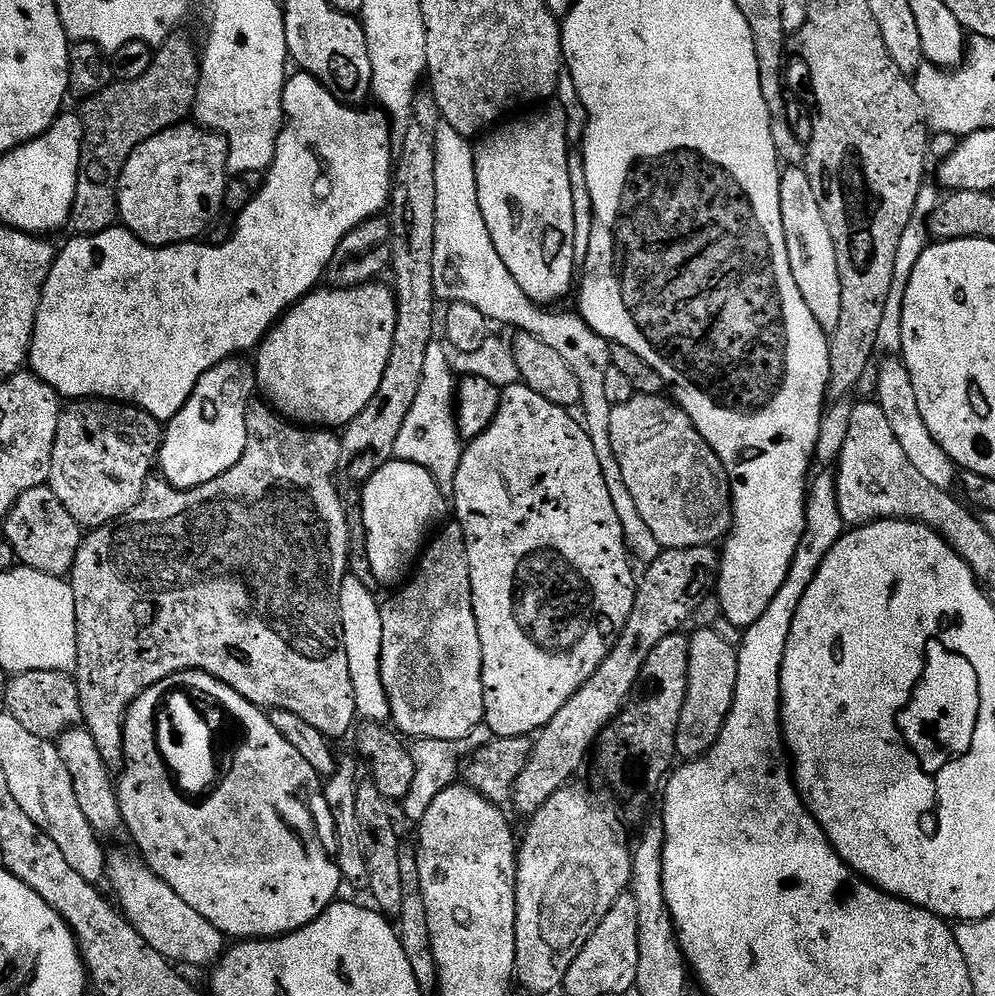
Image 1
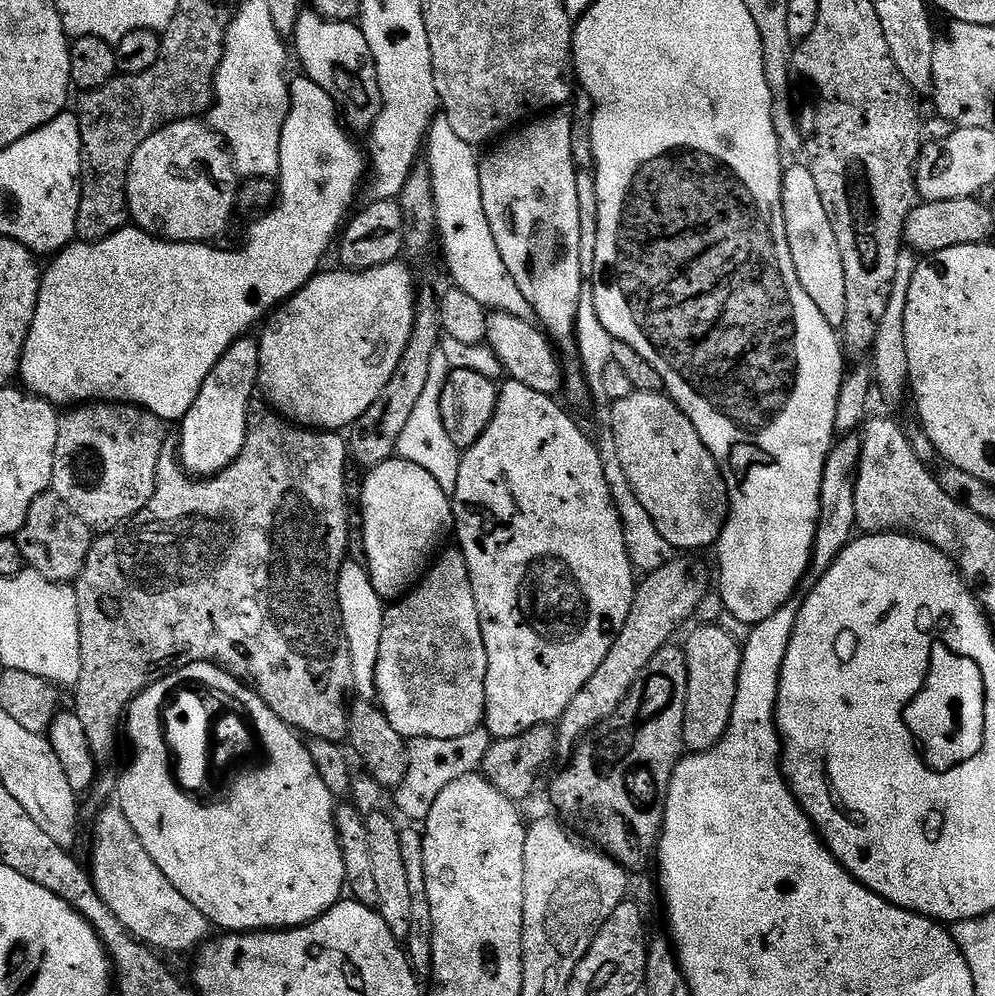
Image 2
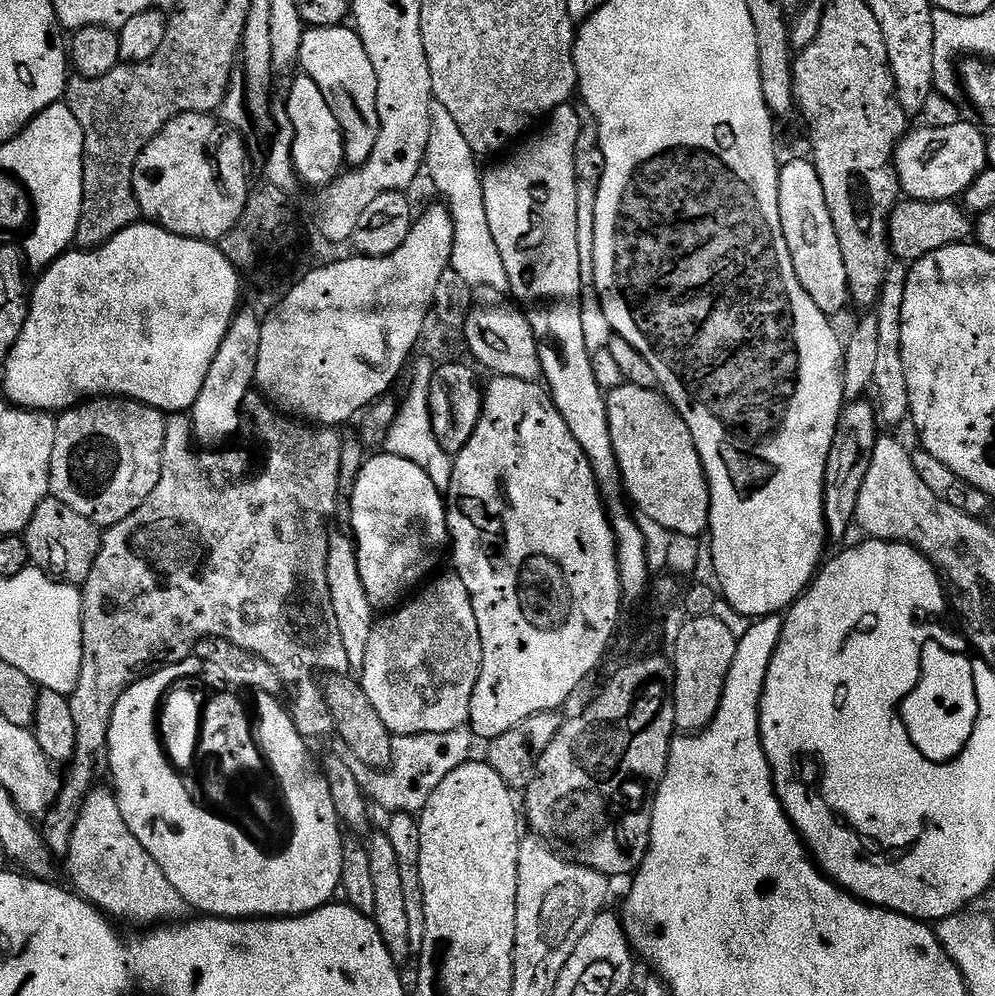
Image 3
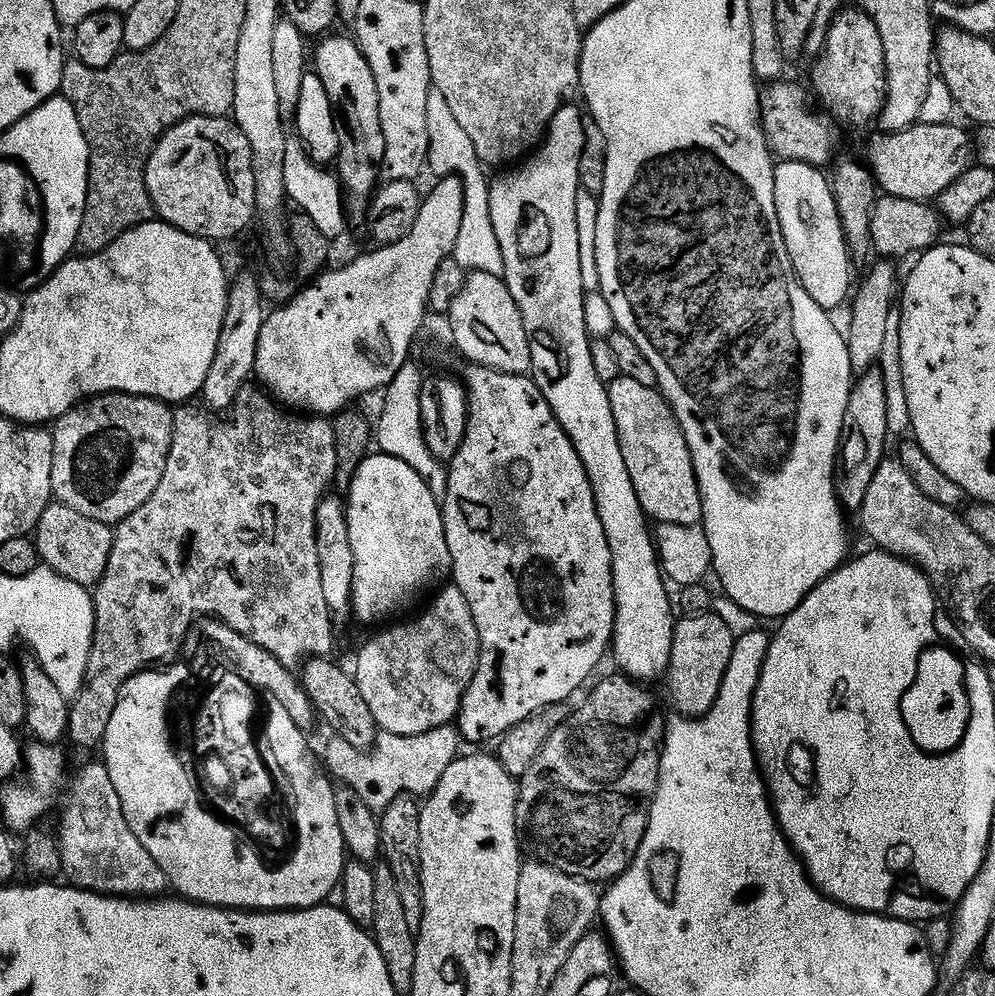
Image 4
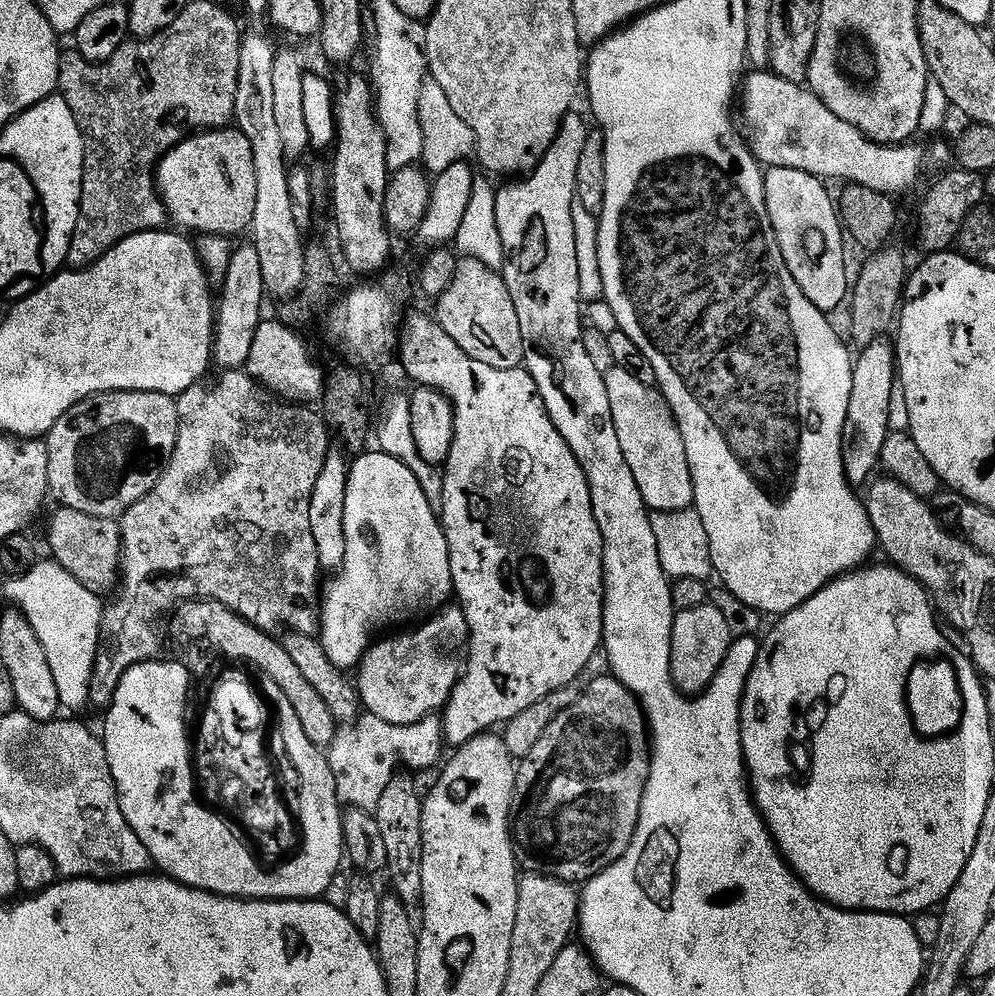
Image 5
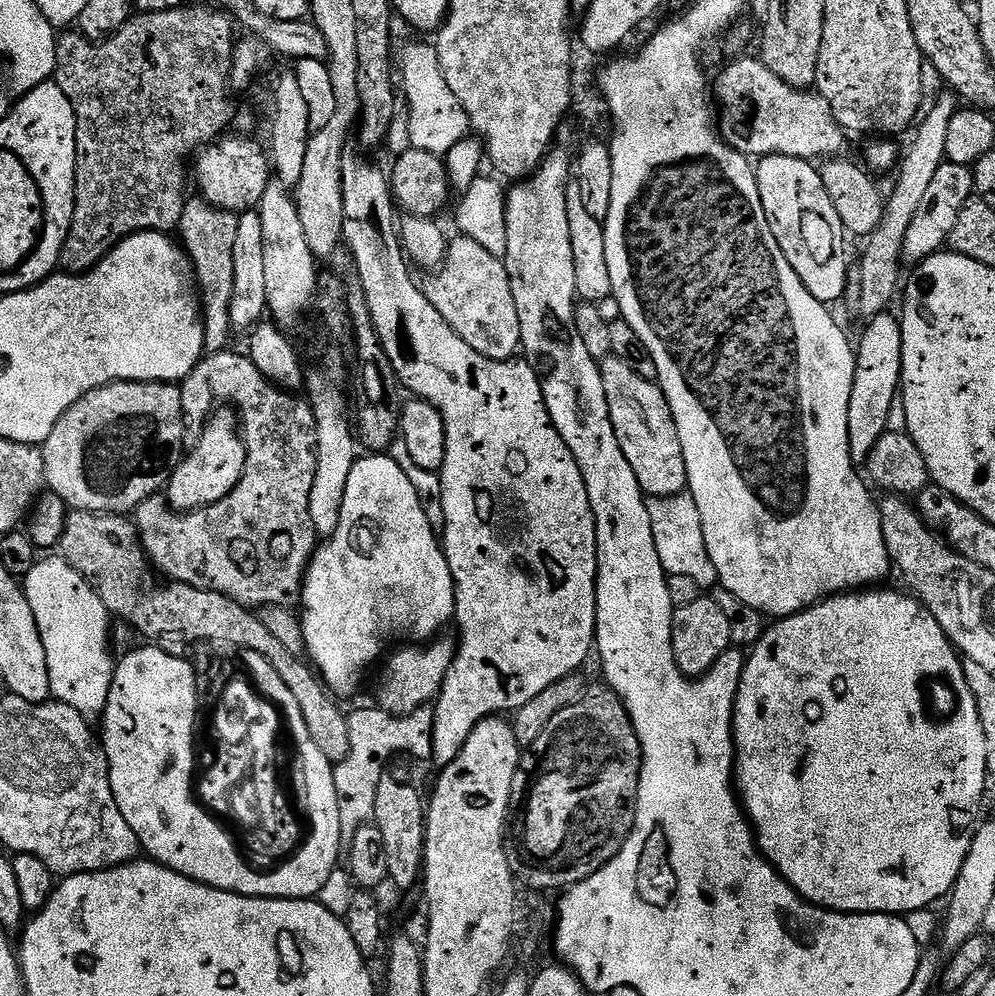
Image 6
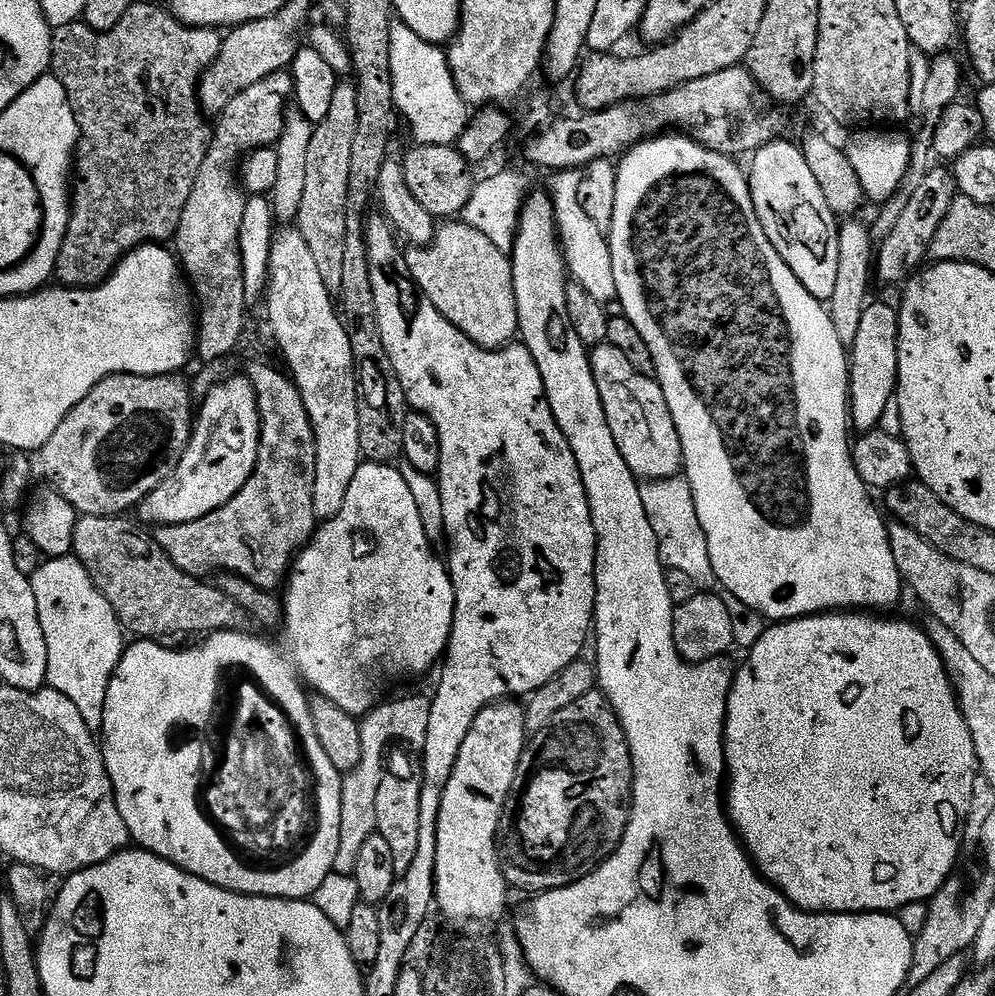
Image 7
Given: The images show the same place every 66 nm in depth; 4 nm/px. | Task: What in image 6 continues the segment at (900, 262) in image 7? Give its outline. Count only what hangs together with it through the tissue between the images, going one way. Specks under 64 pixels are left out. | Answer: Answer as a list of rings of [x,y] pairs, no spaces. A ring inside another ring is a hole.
[[[942,163],[935,171],[934,178],[927,187],[926,195],[919,203],[918,210],[915,211],[910,226],[906,229],[904,245],[901,248],[903,263],[915,266],[941,251],[947,245],[950,234],[958,223],[958,214],[962,214],[962,206],[973,199],[973,196],[973,169],[966,164]]]

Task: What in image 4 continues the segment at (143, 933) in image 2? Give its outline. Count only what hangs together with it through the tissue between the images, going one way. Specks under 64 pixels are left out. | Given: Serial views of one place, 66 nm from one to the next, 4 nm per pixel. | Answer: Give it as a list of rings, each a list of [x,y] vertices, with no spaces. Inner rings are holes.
[[[103,762],[88,764],[77,774],[76,792],[69,794],[60,816],[58,843],[63,875],[68,876],[67,883],[73,888],[125,898],[156,898],[169,891],[166,874],[150,858],[146,846],[134,838],[134,830],[130,830],[126,814],[122,814],[122,802]]]

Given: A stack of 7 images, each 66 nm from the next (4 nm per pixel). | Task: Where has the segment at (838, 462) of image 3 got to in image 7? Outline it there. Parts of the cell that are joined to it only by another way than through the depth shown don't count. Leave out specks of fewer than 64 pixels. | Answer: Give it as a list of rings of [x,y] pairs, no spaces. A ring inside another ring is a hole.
[[[869,303],[862,314],[858,335],[850,345],[850,424],[857,433],[863,434],[879,429],[882,414],[896,394],[898,382],[898,338],[900,337],[900,314],[888,304]]]

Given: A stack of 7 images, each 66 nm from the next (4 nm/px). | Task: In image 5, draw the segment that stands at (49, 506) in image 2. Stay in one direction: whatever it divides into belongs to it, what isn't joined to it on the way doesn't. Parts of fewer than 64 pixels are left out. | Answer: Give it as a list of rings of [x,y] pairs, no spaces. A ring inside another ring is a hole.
[[[63,506],[57,509],[52,516],[52,521],[48,524],[48,548],[52,551],[51,559],[62,565],[70,574],[74,574],[74,578],[78,578],[78,582],[82,582],[82,586],[86,586],[86,590],[90,590],[94,595],[104,598],[115,593],[120,583],[120,553],[122,551],[120,524],[116,520],[107,520],[101,516],[82,514],[82,510]]]

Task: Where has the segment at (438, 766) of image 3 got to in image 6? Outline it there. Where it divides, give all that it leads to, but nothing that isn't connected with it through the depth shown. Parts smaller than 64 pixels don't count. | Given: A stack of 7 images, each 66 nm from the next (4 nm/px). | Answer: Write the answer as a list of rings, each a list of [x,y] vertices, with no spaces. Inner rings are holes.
[[[428,705],[412,711],[410,715],[394,716],[379,706],[373,708],[360,708],[353,713],[350,712],[348,725],[350,726],[350,754],[340,764],[333,767],[335,774],[335,789],[338,795],[338,816],[340,843],[343,849],[351,849],[354,836],[358,830],[371,823],[374,819],[374,803],[377,798],[377,790],[385,779],[384,772],[388,762],[396,754],[406,752],[416,758],[431,759],[433,750],[433,714],[435,709]]]

